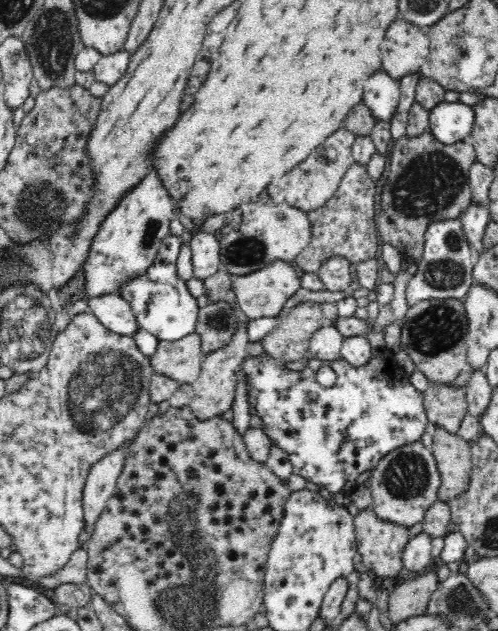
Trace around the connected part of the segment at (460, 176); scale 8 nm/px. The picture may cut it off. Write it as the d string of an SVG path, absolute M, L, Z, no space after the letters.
M430 131L417 137L405 135L395 140L391 151L389 175L381 185L381 208L377 211L379 215L374 219L383 243L399 249L403 259L417 264L424 253L424 235L427 226L436 221L459 218L471 203L469 169L475 160L474 147L467 140L445 145Z

